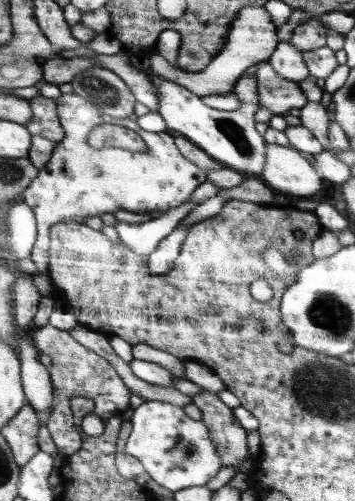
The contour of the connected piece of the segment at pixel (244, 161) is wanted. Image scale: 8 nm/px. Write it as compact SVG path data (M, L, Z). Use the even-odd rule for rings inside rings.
M127 55L128 64L136 70L146 72L152 78L152 84L158 92L157 111L151 111L144 116L138 116L137 124L150 133L164 132L167 127L179 131L186 139L192 141L199 149L202 149L209 157L224 165L234 168L246 176L260 175L266 165L266 149L268 145L258 132L256 125L256 113L259 110L257 77L243 75L238 91L240 93L241 106L234 111L219 110L206 105L198 94L192 93L186 87L166 81L152 73L152 63L148 57L137 58Z

